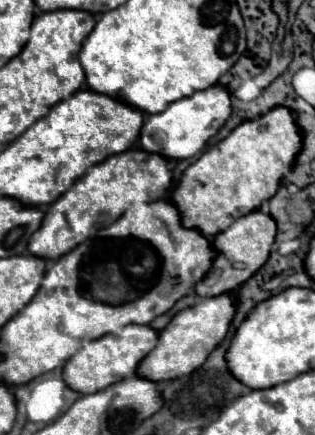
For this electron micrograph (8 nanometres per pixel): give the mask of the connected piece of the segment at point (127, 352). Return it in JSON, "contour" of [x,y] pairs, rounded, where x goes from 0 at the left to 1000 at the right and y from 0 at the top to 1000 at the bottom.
{"contour":[[[403,749],[403,763],[416,763],[403,777],[384,772],[327,772],[314,782],[289,782],[270,786],[257,795],[257,805],[225,818],[206,841],[200,841],[200,878],[257,906],[295,906],[314,901],[365,878],[384,878],[397,869],[422,869],[435,837],[448,832],[448,823],[486,805],[486,795],[498,791],[498,763],[479,749]]]}

